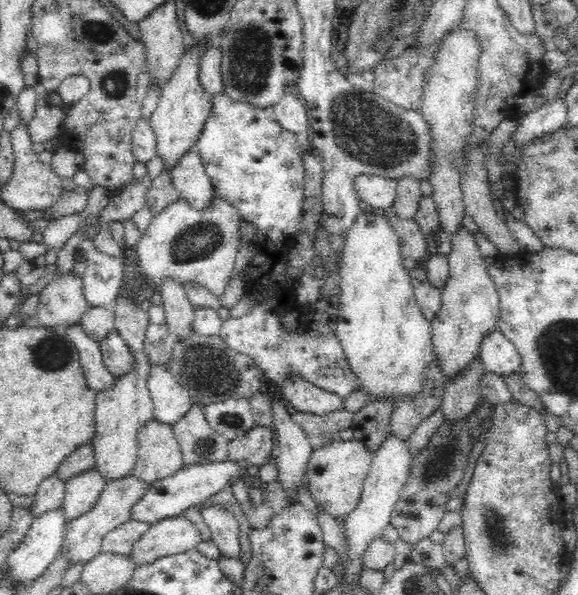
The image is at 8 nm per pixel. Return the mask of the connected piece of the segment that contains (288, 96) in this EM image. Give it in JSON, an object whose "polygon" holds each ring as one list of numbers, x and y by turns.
{"polygon":[[285,93,273,105,274,119,276,119,286,130,298,134,309,129,308,111,305,102,293,93]]}

